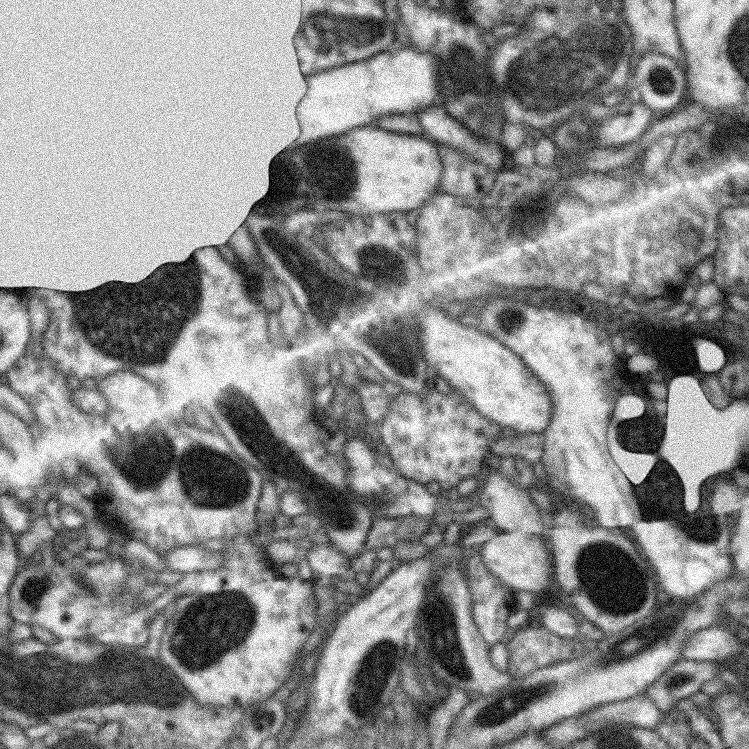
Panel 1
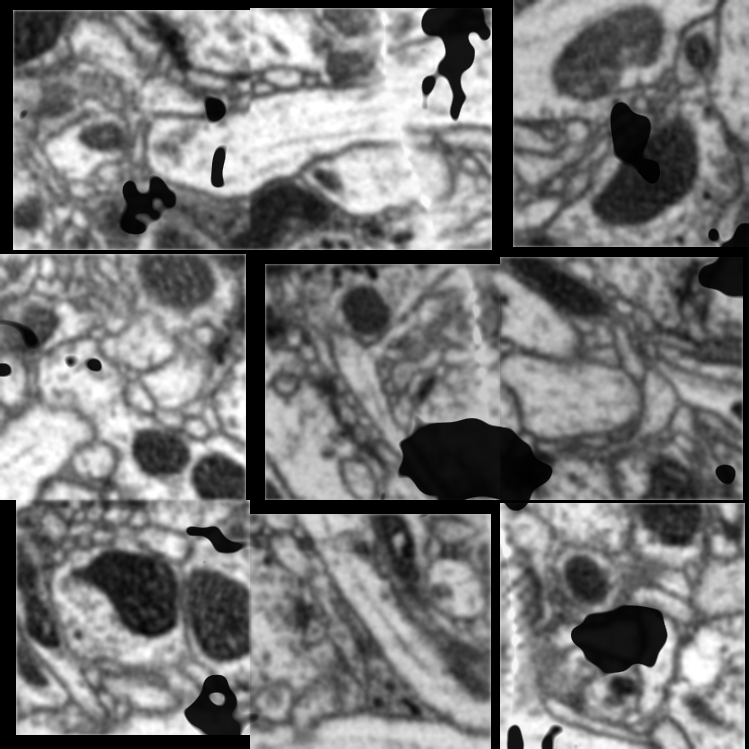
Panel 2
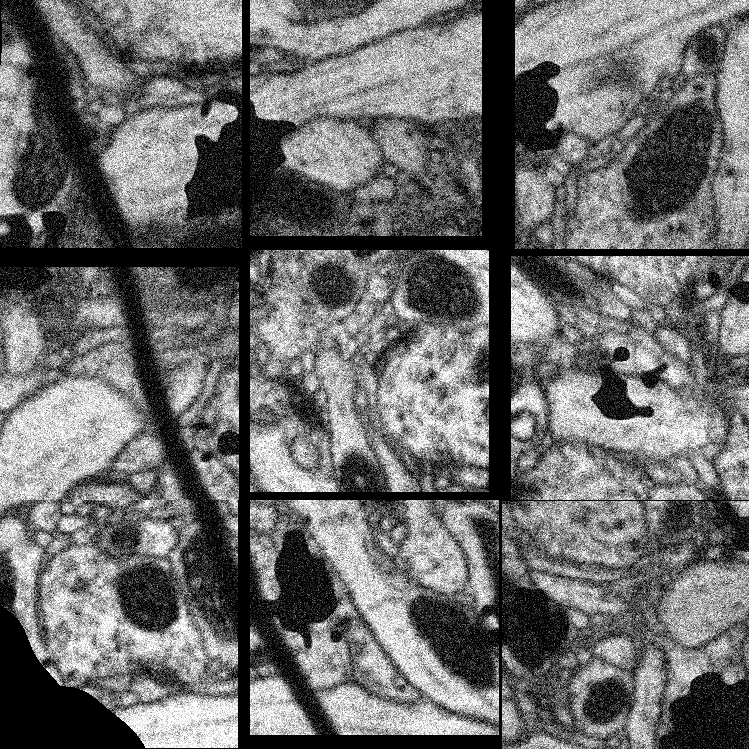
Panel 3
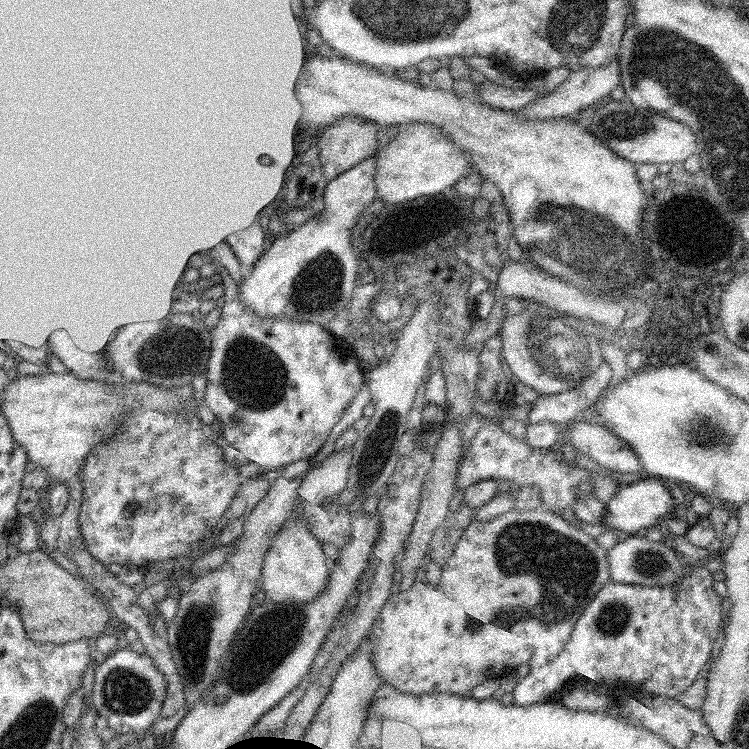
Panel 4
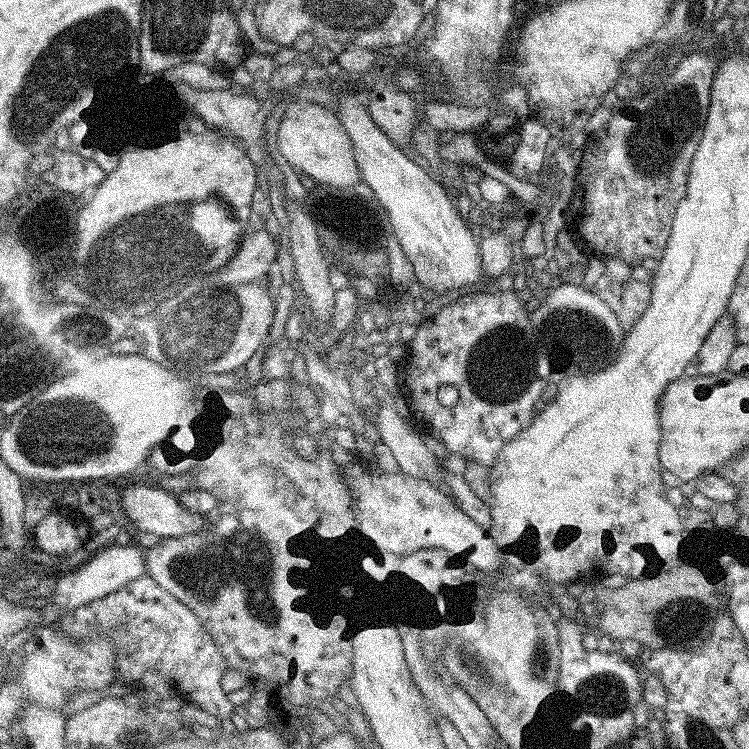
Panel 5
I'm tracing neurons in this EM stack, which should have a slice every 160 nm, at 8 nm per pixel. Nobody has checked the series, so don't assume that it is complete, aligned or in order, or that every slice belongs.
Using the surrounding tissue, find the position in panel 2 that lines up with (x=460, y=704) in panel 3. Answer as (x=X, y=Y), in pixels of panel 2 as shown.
(x=471, y=732)

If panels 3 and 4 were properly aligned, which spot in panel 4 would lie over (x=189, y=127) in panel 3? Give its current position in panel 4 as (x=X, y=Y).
(x=540, y=126)

